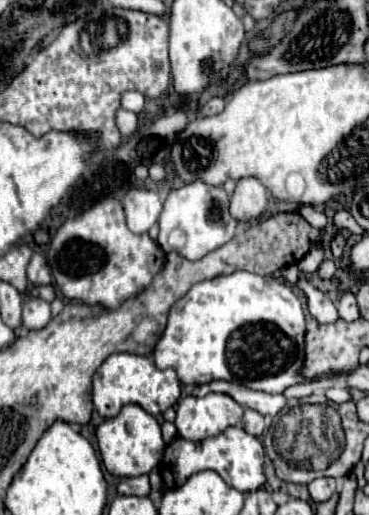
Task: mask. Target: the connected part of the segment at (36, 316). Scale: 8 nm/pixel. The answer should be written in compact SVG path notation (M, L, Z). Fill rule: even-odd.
M30 298L24 302L24 312L22 312L22 324L28 330L38 330L44 328L50 322L50 304L40 300L40 298Z

